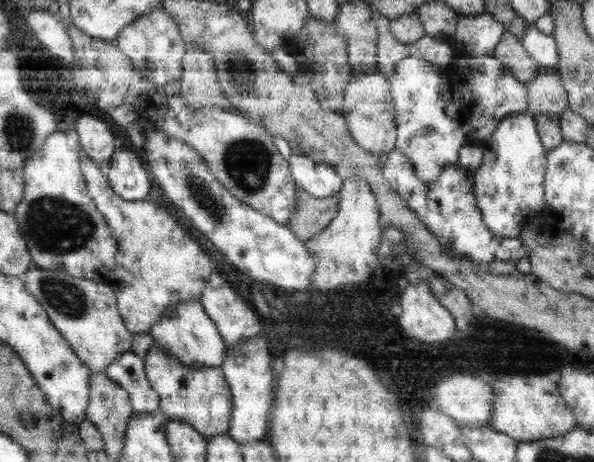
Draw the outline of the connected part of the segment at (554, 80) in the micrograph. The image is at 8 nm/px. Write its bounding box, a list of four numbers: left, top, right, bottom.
[527,74,569,115]

